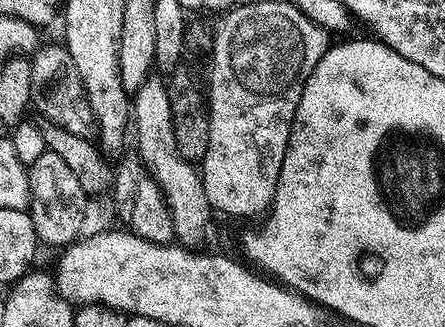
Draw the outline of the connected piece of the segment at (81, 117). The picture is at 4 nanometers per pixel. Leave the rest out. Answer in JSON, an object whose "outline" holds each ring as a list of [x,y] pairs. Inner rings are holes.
{"outline":[[[66,44],[47,45],[35,50],[30,58],[33,71],[33,91],[31,104],[34,112],[39,112],[44,122],[61,127],[73,135],[88,139],[97,133],[95,115],[89,105],[89,99],[83,92],[81,75],[77,71],[77,63],[73,63],[73,55],[69,55]]]}

